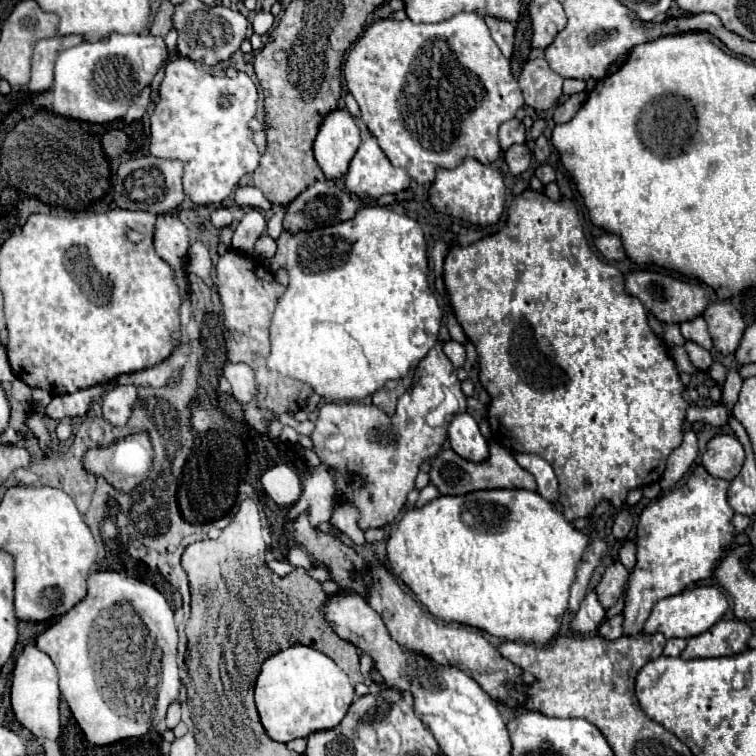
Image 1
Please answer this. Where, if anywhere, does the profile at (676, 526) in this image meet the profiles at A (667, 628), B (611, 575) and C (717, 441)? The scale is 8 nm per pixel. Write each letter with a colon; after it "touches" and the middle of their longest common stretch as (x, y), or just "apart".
A: touches (658, 601)
B: touches (627, 583)
C: touches (714, 476)

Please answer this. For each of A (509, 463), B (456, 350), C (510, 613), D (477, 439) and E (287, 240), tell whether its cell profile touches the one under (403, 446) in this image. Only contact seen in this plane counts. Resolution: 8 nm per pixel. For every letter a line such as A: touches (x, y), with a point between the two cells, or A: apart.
A: touches (438, 452)
B: touches (446, 355)
C: touches (400, 515)
D: touches (447, 433)
E: touches (430, 348)

